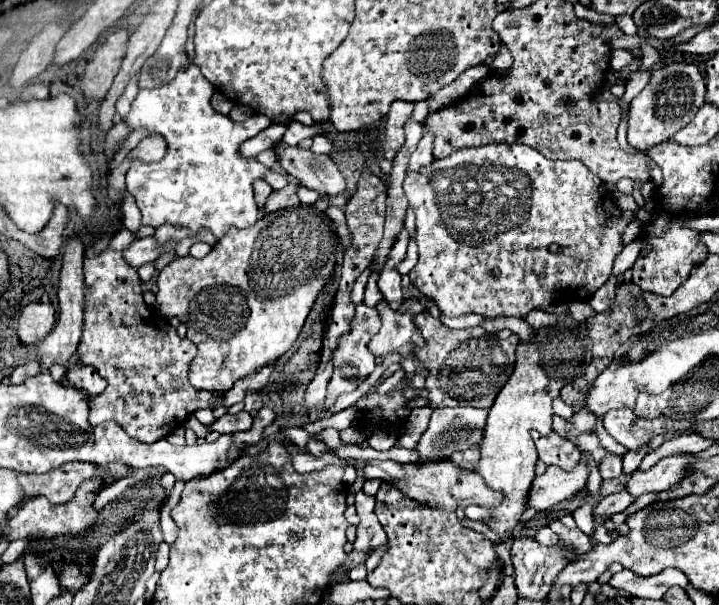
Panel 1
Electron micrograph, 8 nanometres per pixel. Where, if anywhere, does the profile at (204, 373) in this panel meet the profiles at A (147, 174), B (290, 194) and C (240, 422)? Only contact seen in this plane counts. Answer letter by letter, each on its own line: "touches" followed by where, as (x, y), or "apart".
A: touches (238, 227)
B: touches (283, 209)
C: apart

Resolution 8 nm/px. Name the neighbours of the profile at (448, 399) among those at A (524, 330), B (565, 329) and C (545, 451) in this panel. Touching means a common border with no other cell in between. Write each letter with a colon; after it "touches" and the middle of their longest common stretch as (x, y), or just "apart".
A: touches (487, 330)
B: touches (508, 378)
C: apart

